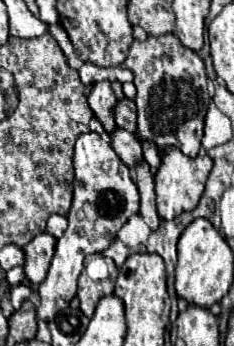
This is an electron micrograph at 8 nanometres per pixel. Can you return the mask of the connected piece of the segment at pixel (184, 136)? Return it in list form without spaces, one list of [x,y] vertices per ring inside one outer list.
[[[163,34],[149,36],[145,42],[135,40],[123,66],[129,68],[135,76],[137,140],[155,144],[161,154],[173,146],[179,148],[185,156],[197,158],[201,152],[203,122],[211,102],[203,60],[193,50],[185,48],[175,34]]]

